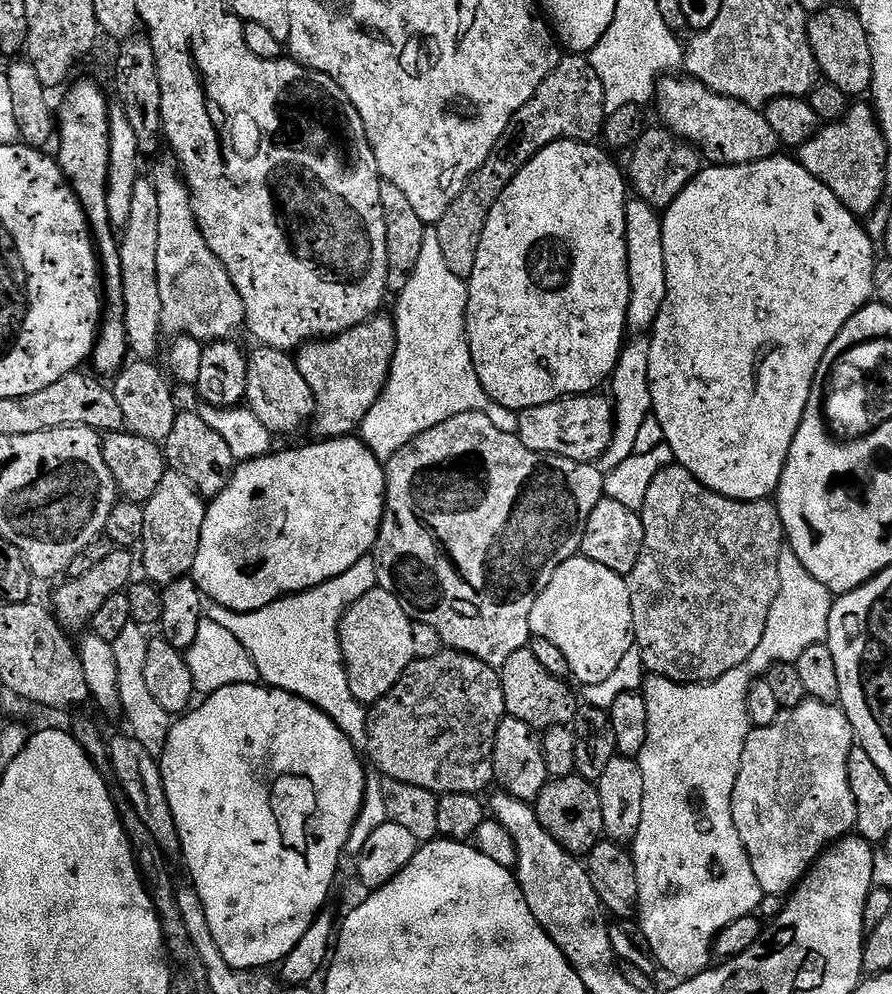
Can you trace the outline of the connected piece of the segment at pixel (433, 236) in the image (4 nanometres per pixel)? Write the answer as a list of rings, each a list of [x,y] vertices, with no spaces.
[[[425,227],[422,247],[416,266],[411,272],[405,288],[396,298],[395,322],[396,344],[395,354],[391,362],[391,372],[387,378],[387,384],[378,402],[370,408],[366,418],[360,424],[358,432],[361,440],[367,445],[381,462],[386,462],[418,434],[441,425],[447,419],[457,414],[468,412],[485,413],[490,422],[498,430],[506,434],[519,433],[519,413],[512,408],[494,403],[482,384],[478,381],[477,371],[474,370],[473,358],[470,354],[468,336],[465,334],[465,310],[468,305],[467,283],[456,274],[451,273],[443,257],[442,244],[438,242],[438,234],[435,227]]]

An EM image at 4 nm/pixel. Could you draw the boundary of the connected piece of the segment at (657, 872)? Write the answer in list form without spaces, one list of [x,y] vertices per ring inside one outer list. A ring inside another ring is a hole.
[[[784,550],[778,558],[778,573],[781,589],[770,608],[762,642],[750,658],[708,683],[680,684],[653,675],[643,682],[648,733],[646,746],[642,746],[638,757],[644,787],[642,826],[638,826],[630,851],[638,874],[638,921],[644,931],[643,943],[655,963],[673,972],[676,978],[696,976],[709,967],[714,960],[714,945],[720,932],[738,922],[738,918],[753,915],[760,900],[765,899],[754,866],[734,826],[732,813],[734,782],[750,731],[748,691],[753,681],[761,679],[772,665],[795,664],[804,650],[827,641],[830,610],[834,603],[833,593],[798,562],[798,554]]]

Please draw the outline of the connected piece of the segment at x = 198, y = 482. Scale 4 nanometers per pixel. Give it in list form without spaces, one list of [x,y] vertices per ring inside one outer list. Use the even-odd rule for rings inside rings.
[[[179,411],[170,436],[162,444],[167,467],[186,478],[203,499],[211,500],[229,484],[235,472],[236,461],[230,446],[210,426],[206,425],[197,411]]]

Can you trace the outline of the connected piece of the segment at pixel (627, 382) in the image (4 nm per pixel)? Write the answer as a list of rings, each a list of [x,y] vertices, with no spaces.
[[[644,334],[637,335],[632,339],[625,343],[610,377],[610,385],[612,384],[610,399],[616,413],[616,425],[614,426],[614,434],[610,438],[610,446],[606,450],[606,454],[602,454],[602,458],[598,461],[598,467],[605,474],[617,469],[622,465],[622,462],[636,454],[634,445],[636,445],[642,422],[646,422],[646,418],[653,415],[654,412],[654,393],[652,383],[648,381],[652,342]]]

